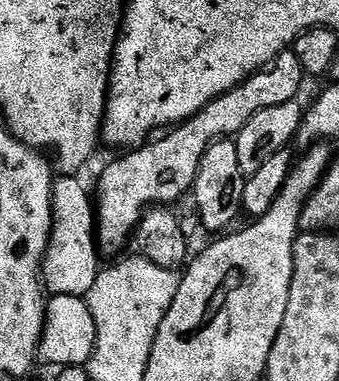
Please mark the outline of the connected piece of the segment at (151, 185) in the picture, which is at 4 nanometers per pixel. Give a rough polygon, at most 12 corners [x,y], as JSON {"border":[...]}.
{"border":[[294,49],[99,178],[100,251],[192,193],[211,143],[296,101]]}

